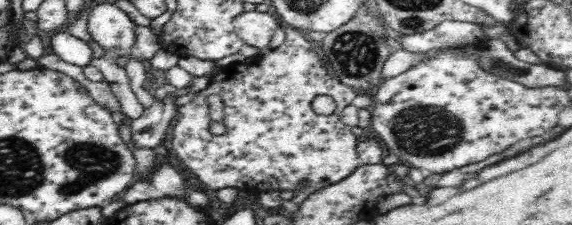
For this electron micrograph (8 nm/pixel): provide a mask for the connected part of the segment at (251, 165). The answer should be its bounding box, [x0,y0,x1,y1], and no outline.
[173,26,360,199]

